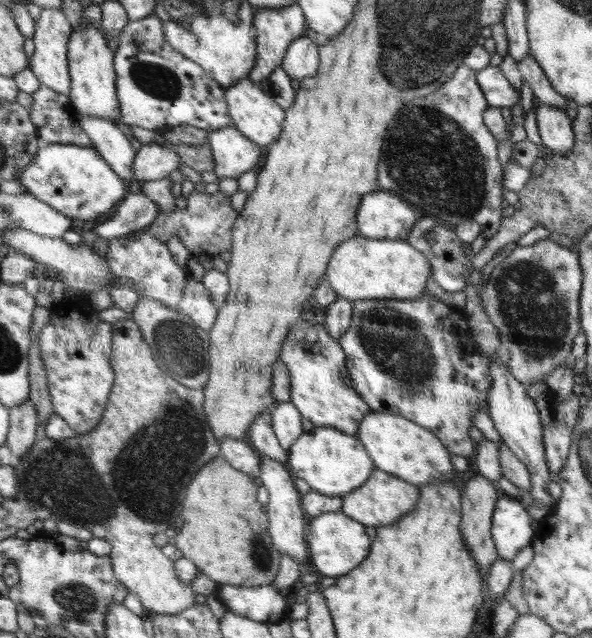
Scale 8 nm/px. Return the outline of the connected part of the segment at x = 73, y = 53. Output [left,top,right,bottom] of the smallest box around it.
[69,18,121,121]

